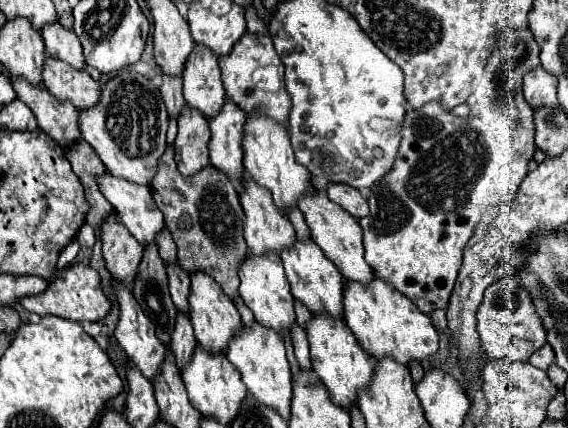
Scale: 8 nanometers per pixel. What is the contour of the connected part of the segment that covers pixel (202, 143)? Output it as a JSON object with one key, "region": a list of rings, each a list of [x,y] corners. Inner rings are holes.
{"region":[[[184,105],[176,121],[178,121],[178,135],[174,141],[174,149],[176,149],[178,171],[182,175],[198,173],[210,163],[208,159],[208,141],[210,141],[208,119],[200,111]]]}

